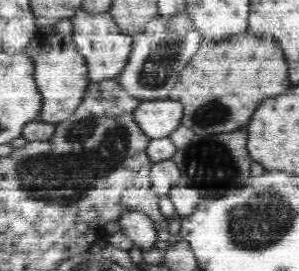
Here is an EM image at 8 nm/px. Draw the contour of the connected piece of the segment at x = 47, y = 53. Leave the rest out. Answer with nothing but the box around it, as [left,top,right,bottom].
[24,18,91,124]

